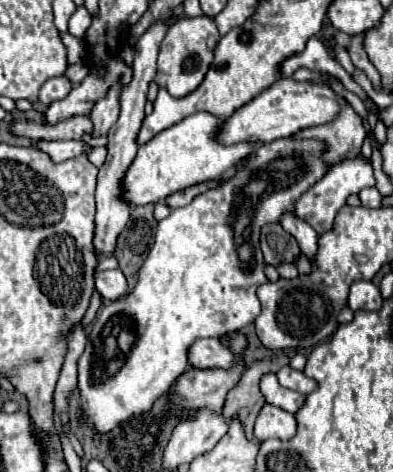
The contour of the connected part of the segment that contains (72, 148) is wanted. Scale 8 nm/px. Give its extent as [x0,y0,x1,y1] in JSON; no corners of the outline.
[37,141,91,163]

